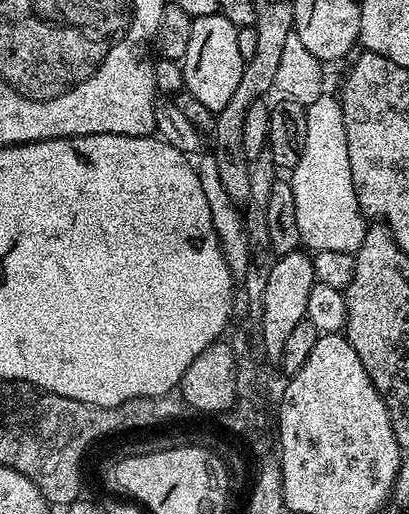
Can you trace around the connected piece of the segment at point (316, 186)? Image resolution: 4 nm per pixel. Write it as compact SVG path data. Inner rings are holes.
M325 94L307 105L306 150L302 150L298 166L291 169L290 183L294 190L294 207L298 210L298 234L301 245L313 253L322 250L342 250L355 254L362 246L362 238L368 233L369 225L358 206L354 182L350 178L350 154L346 150L346 122L342 118L342 106L335 95Z

